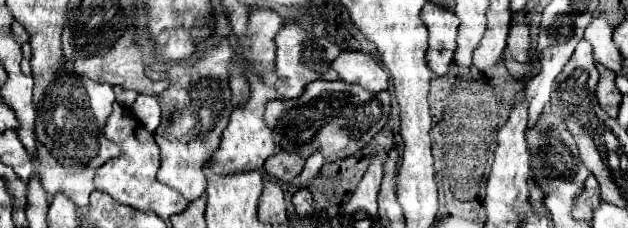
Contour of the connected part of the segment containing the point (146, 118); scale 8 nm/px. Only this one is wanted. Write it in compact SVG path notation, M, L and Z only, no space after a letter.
M140 94L132 106L132 112L136 114L136 118L144 124L146 130L154 132L160 124L160 102L158 96L148 96L148 94Z

